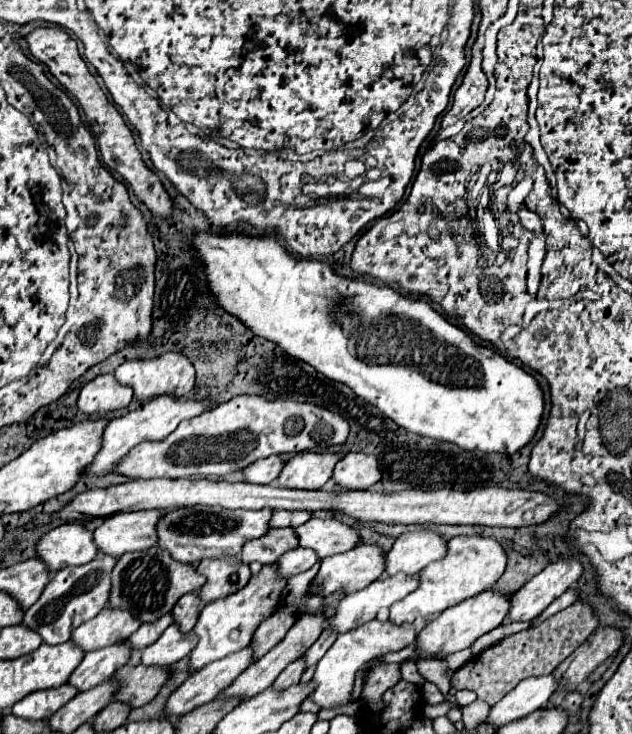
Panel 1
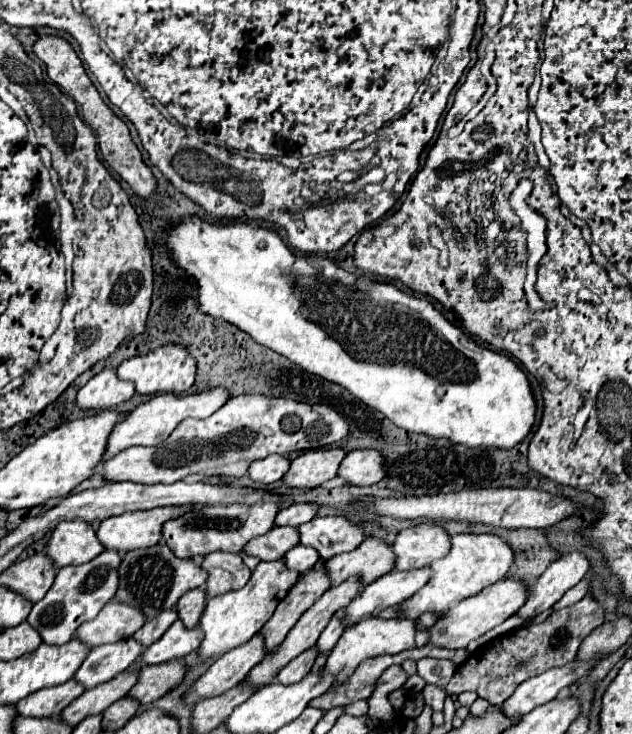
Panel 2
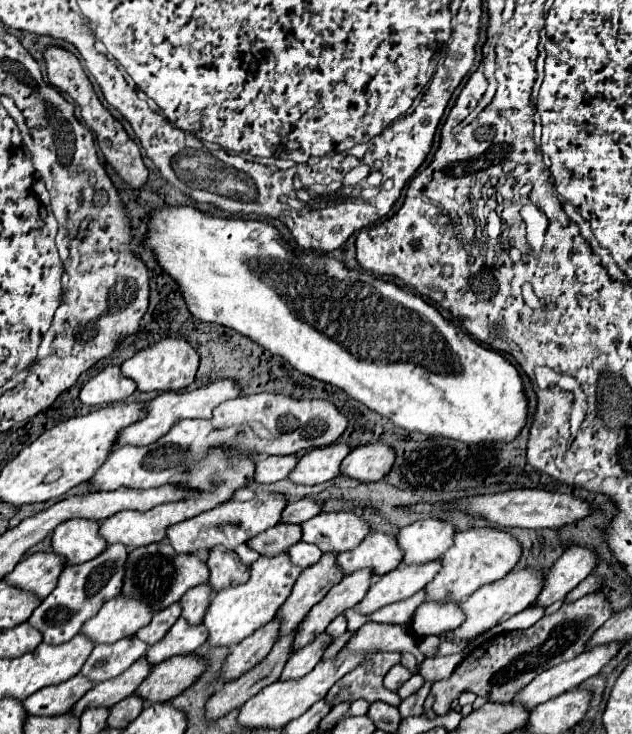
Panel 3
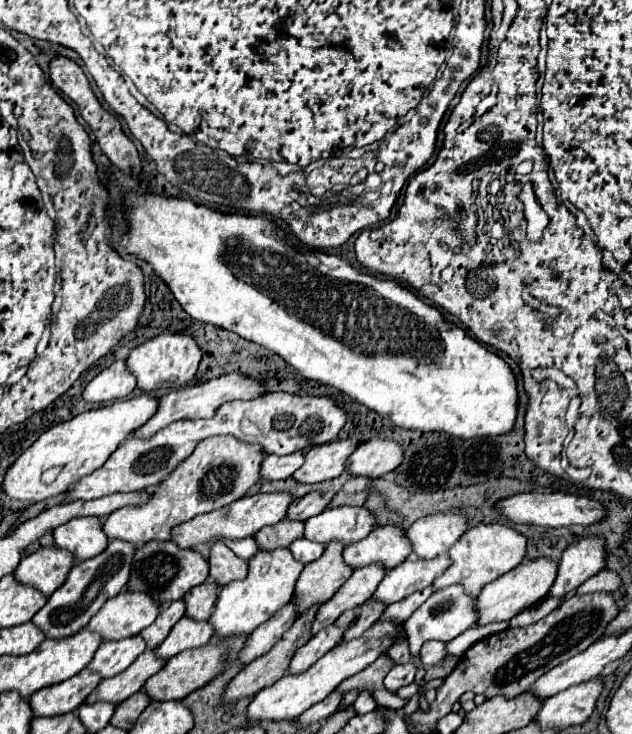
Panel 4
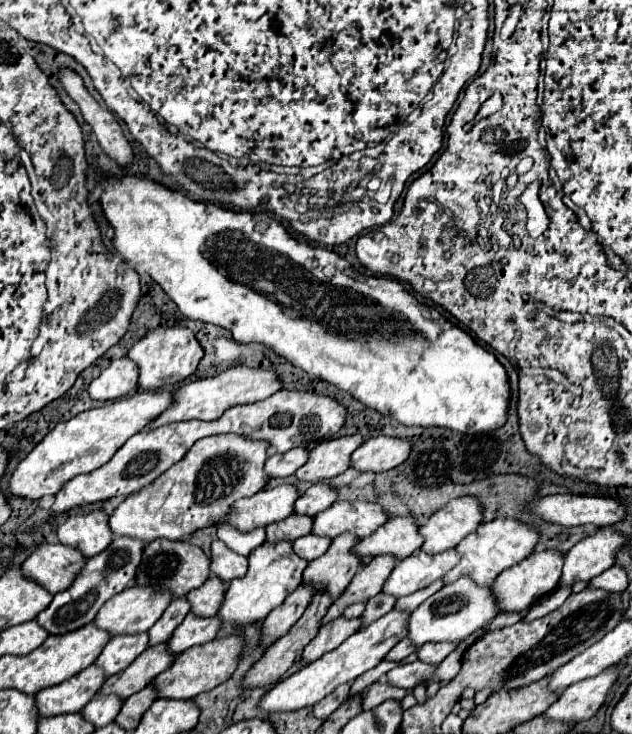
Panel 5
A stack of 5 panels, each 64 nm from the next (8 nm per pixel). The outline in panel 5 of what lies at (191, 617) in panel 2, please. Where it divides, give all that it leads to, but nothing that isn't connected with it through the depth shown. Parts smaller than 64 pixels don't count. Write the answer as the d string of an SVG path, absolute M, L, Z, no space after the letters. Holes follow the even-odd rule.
M214 576L214 578L208 578L200 588L190 590L186 594L186 598L192 604L194 614L216 616L218 606L222 606L222 594L224 592L226 592L226 584Z

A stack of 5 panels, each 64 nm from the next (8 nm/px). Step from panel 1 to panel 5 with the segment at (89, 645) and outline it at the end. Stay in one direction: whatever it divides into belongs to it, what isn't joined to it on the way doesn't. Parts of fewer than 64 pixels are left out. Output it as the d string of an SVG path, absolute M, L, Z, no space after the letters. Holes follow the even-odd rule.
M130 586L106 602L94 624L112 636L138 634L150 630L172 602L170 590L150 590L146 586Z

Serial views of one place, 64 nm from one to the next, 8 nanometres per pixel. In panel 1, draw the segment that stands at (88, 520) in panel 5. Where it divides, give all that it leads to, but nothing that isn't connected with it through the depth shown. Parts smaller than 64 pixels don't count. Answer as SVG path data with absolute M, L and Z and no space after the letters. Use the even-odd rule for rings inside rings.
M66 522L52 528L42 536L36 550L50 572L58 572L66 566L88 564L98 554L92 532L80 522Z

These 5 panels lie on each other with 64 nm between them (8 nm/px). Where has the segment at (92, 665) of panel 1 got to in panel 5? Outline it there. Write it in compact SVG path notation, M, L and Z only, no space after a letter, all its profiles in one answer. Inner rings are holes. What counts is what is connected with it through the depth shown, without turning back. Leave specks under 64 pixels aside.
M146 632L114 636L104 646L96 664L106 670L106 676L112 676L112 674L128 668L146 648L148 648L148 634Z

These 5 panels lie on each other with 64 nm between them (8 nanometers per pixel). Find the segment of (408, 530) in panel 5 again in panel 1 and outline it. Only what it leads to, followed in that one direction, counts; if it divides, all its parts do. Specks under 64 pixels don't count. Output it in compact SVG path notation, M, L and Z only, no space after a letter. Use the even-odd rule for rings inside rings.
M360 542L350 552L342 552L322 560L314 584L322 586L322 596L336 590L346 594L366 588L386 570L384 550L376 544Z

